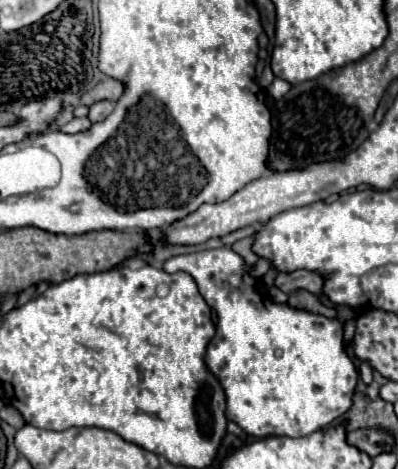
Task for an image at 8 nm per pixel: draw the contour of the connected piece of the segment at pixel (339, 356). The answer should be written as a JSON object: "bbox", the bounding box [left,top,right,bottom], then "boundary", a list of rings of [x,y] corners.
{"bbox":[163,247,357,435],"boundary":[[[229,247],[171,257],[163,263],[163,269],[167,273],[189,273],[207,305],[217,311],[217,331],[207,345],[205,363],[225,391],[227,419],[237,423],[247,435],[311,435],[313,431],[323,429],[333,419],[341,417],[351,407],[357,371],[343,349],[343,325],[337,319],[327,319],[323,315],[295,309],[289,303],[275,303],[273,299],[265,297],[257,289],[259,279],[251,275],[251,267]]]}

